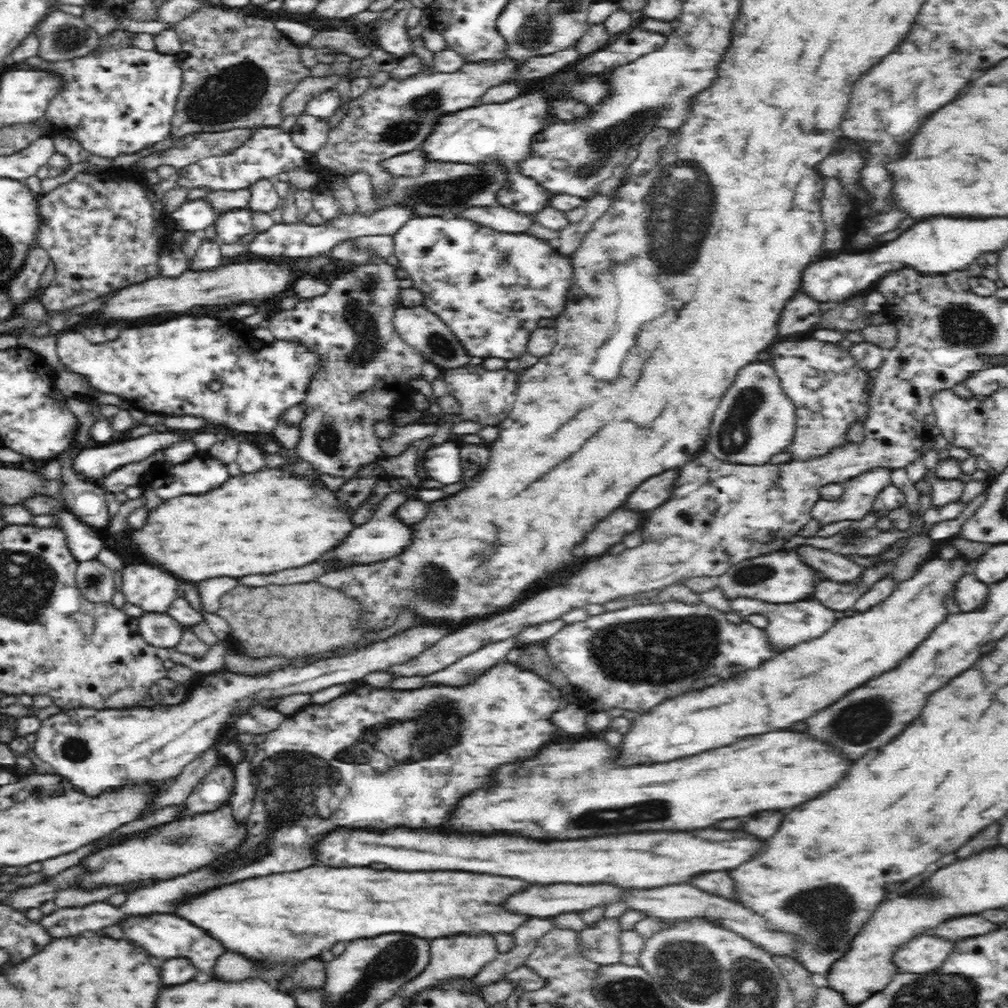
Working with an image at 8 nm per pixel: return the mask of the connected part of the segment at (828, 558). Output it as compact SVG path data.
M800 544L796 548L804 562L824 573L830 581L848 582L855 581L864 567L846 558L846 555L835 553L832 550L822 550L816 546L804 546Z

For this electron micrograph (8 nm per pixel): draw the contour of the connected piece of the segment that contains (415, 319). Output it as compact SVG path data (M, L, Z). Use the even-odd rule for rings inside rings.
M424 305L417 307L398 306L394 311L392 322L395 331L409 346L420 351L427 362L434 363L441 370L448 368L460 368L468 364L468 354L462 348L462 344L458 342L458 338L448 330L445 322L432 311L428 310Z

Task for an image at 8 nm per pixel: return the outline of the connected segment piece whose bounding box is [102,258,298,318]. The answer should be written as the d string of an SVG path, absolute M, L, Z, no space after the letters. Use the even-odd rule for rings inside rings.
M261 258L250 262L227 261L226 264L228 266L212 270L186 272L180 278L156 278L128 286L110 298L102 312L108 318L142 318L158 312L188 312L196 306L228 308L236 304L264 302L290 290L298 280L298 272L290 264L266 264Z

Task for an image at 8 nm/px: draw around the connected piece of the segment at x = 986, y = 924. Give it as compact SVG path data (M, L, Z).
M972 916L972 918L956 918L956 922L946 922L944 926L940 926L940 930L936 930L936 934L942 938L962 940L972 936L986 936L998 930L1002 930L1000 924L994 924L982 916Z

